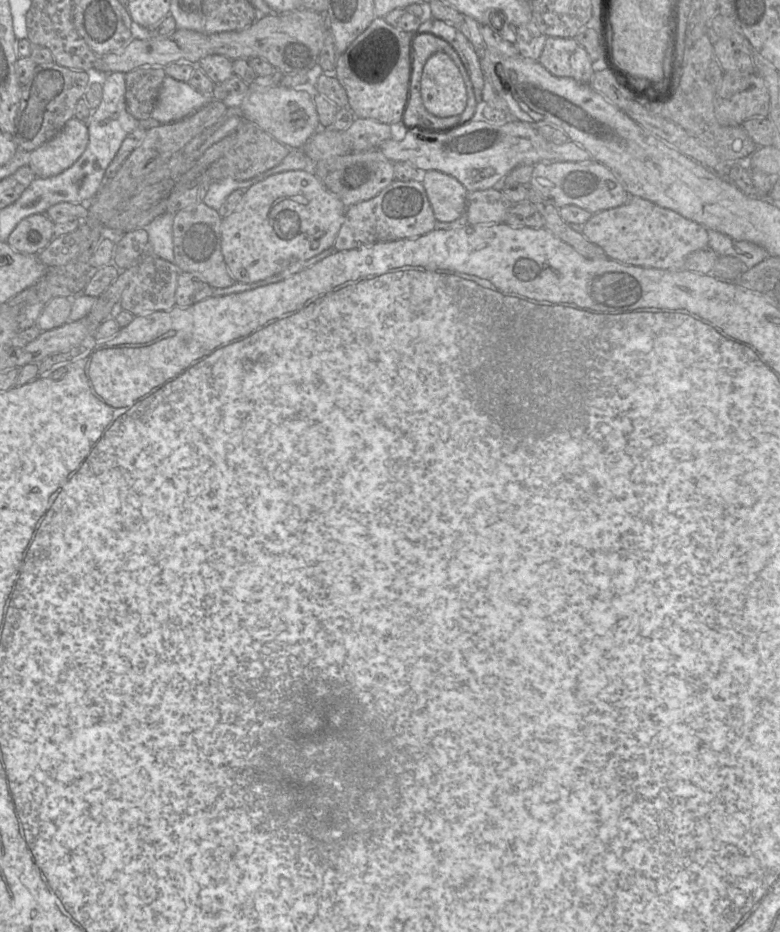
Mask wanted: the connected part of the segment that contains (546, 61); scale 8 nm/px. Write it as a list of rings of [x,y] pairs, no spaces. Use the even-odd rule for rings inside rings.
[[[547,37],[539,63],[557,77],[570,77],[579,83],[590,84],[594,75],[593,62],[575,38]]]

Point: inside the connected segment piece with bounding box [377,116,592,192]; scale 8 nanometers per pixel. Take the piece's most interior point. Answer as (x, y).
(479, 155)

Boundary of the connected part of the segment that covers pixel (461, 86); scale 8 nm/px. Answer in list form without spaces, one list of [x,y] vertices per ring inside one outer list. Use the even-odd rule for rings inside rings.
[[[443,52],[426,62],[421,79],[421,97],[426,110],[437,117],[460,115],[467,106],[467,89],[453,60]]]

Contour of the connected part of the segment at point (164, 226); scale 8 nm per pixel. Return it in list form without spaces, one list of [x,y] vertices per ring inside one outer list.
[[[165,212],[144,227],[148,233],[149,246],[155,256],[174,263],[173,226],[174,214]]]

